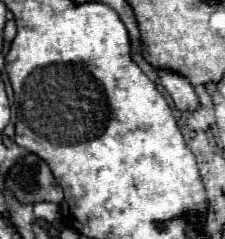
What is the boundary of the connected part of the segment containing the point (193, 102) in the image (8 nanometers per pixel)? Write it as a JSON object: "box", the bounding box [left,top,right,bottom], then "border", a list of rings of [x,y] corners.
{"box":[159,71,199,111],"border":[[[159,71],[159,77],[161,77],[161,85],[171,95],[171,99],[175,101],[175,107],[179,107],[179,111],[197,111],[199,109],[199,97],[185,77],[181,77],[173,71]]]}

